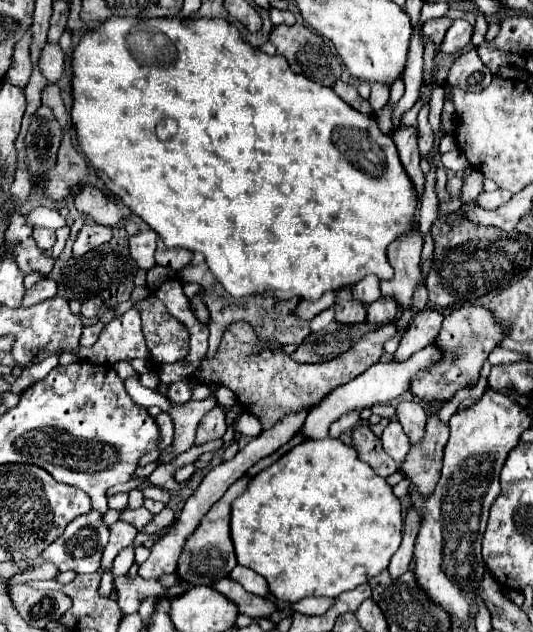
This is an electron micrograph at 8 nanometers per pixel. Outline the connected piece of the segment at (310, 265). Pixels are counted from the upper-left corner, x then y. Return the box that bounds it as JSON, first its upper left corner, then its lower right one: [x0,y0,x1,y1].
[71,17,417,299]

